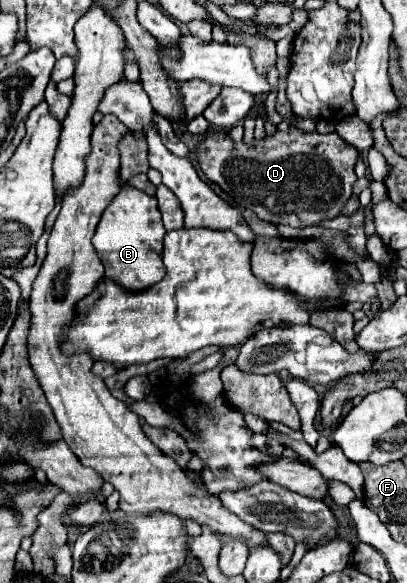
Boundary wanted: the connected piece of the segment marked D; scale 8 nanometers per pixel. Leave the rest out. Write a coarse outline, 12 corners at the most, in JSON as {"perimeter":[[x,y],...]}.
{"perimeter":[[295,126],[253,144],[209,132],[205,176],[293,228],[341,214],[357,148]]}

